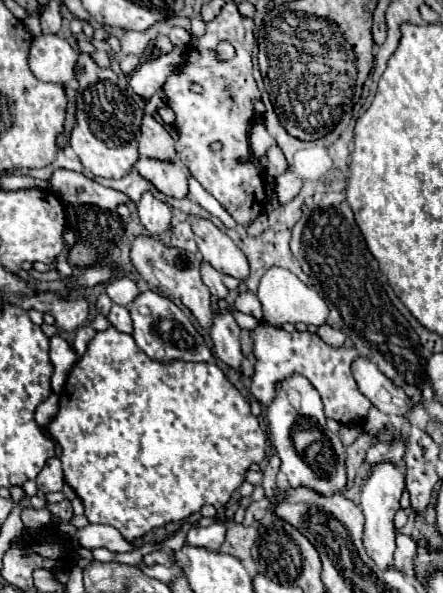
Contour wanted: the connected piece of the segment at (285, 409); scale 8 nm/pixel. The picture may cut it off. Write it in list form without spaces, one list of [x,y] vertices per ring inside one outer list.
[[[290,377],[278,383],[278,395],[268,407],[268,437],[282,459],[280,471],[288,477],[290,487],[306,485],[322,497],[340,493],[346,487],[346,447],[340,435],[328,431],[318,391],[304,377]]]

